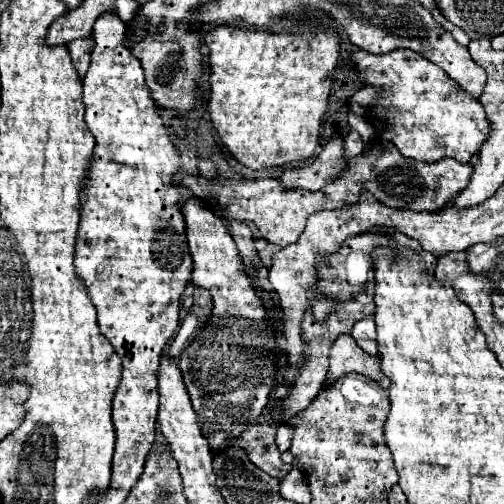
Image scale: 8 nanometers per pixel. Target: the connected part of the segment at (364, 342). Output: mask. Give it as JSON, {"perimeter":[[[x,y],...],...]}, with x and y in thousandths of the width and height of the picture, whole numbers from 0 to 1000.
{"perimeter":[[[742,631],[710,635],[698,651],[698,671],[730,698],[730,702],[754,702],[750,679],[746,679],[746,643]]]}

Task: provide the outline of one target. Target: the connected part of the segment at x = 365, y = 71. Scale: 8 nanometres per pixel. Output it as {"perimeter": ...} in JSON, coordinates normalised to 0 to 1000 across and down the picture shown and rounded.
{"perimeter":[[[702,95],[698,119],[714,143],[714,163],[738,167],[738,171],[758,171],[762,190],[746,202],[746,222],[734,226],[730,242],[746,254],[746,266],[762,278],[774,278],[786,286],[786,294],[821,317],[833,321],[865,321],[881,310],[905,313],[913,321],[929,321],[940,302],[956,290],[960,274],[968,270],[968,242],[960,214],[952,202],[929,187],[921,187],[885,147],[873,139],[865,127],[849,123],[837,107],[825,107],[817,99],[782,99],[774,107],[742,111],[734,103]]]}

